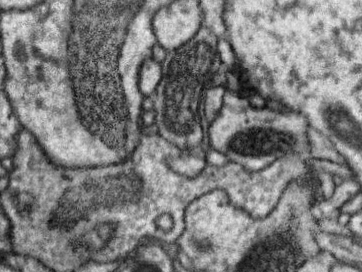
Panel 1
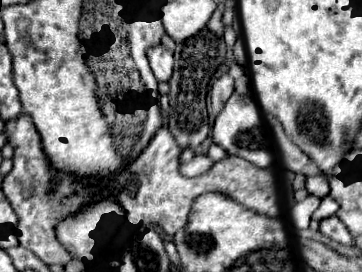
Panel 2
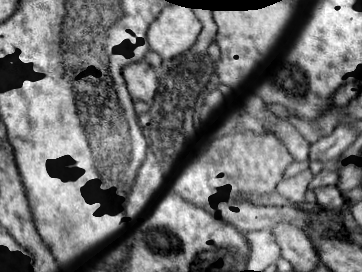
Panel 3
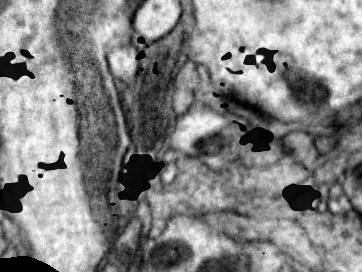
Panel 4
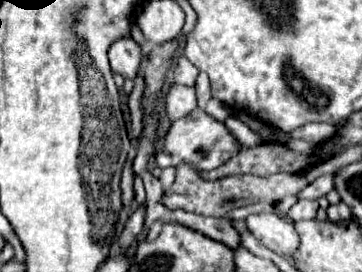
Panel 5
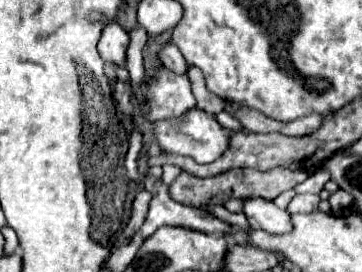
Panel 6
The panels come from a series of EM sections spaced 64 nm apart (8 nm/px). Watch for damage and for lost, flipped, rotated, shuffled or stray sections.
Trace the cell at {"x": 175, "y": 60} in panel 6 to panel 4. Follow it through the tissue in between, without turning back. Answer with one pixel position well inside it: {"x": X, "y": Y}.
{"x": 187, "y": 78}

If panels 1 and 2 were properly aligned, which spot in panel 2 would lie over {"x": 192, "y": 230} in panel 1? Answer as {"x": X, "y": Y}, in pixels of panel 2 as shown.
{"x": 194, "y": 225}

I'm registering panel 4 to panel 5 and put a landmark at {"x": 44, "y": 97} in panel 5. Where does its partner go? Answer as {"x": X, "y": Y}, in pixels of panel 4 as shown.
{"x": 42, "y": 96}

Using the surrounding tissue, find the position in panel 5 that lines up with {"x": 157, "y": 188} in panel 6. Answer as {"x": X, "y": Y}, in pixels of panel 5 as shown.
{"x": 157, "y": 192}

